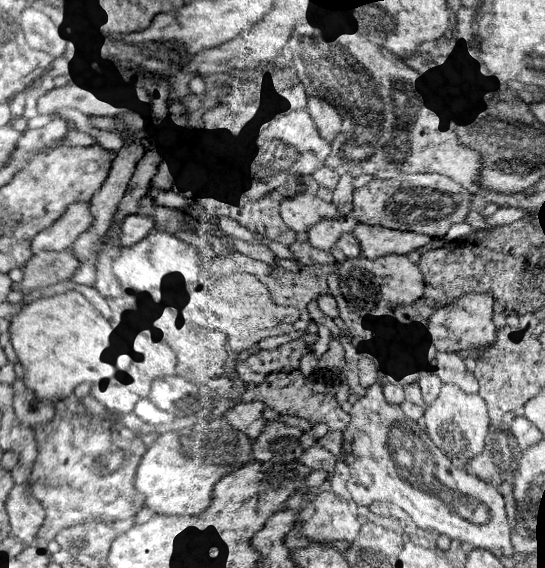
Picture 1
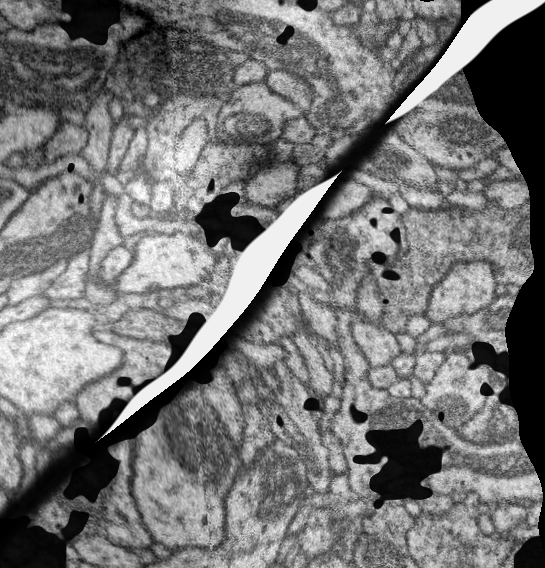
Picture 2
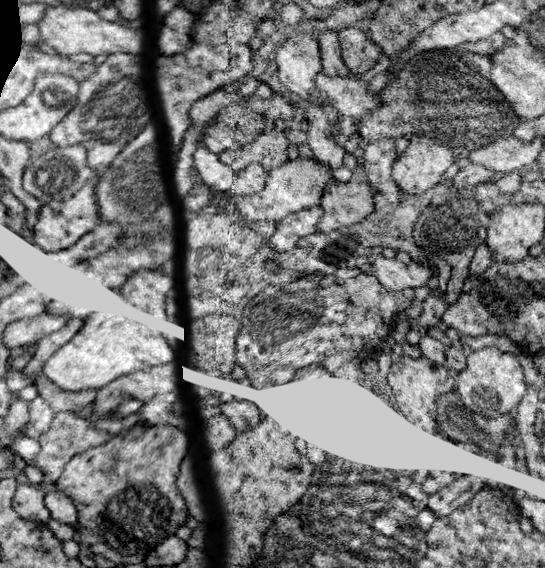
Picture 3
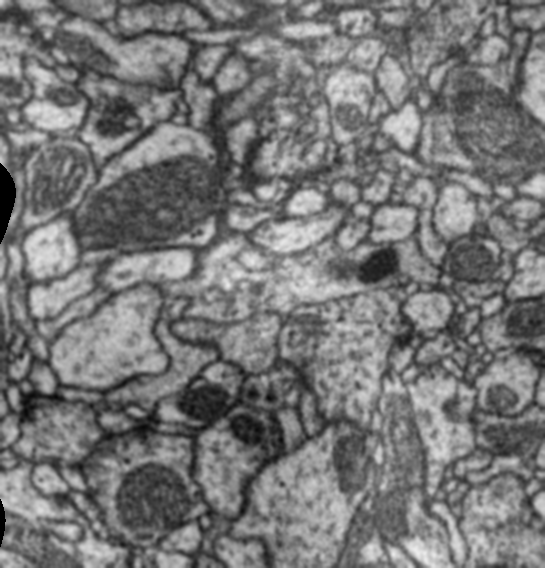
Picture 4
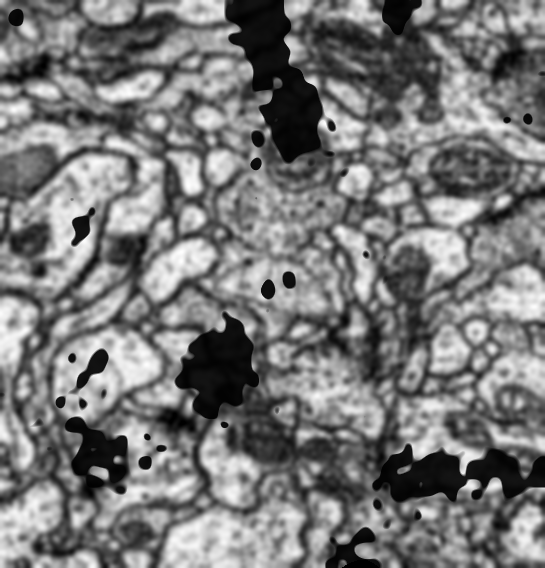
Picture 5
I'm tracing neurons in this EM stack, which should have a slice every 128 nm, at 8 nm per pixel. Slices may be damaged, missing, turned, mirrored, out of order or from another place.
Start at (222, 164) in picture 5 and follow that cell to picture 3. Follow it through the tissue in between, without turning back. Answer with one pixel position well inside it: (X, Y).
(271, 150)

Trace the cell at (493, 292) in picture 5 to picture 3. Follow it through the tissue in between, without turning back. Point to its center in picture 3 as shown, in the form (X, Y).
(512, 233)

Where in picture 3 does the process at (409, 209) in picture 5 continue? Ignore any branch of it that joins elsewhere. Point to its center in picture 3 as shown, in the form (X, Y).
(320, 130)

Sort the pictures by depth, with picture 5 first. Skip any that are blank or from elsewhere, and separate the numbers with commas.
5, 1, 2, 4, 3

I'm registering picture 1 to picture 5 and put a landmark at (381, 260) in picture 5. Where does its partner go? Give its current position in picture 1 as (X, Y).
(338, 287)

